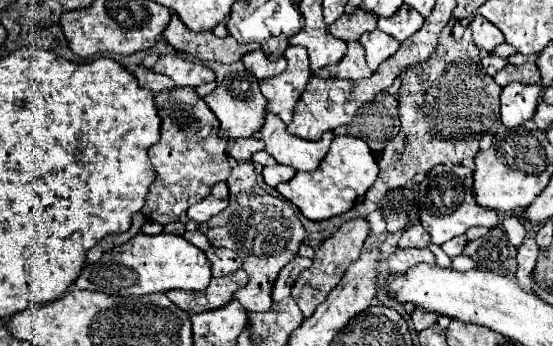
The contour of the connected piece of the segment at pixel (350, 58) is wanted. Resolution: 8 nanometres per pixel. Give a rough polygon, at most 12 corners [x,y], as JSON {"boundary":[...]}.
{"boundary":[[358,41],[348,43],[340,63],[324,67],[316,75],[324,79],[358,81],[372,71]]}

